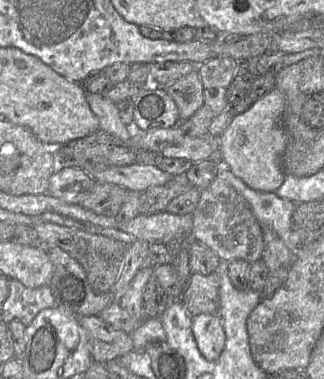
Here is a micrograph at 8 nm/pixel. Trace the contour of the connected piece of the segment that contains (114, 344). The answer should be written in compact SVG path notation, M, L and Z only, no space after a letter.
M80 316L78 321L87 333L93 361L105 363L133 350L131 334L109 325L100 317Z

